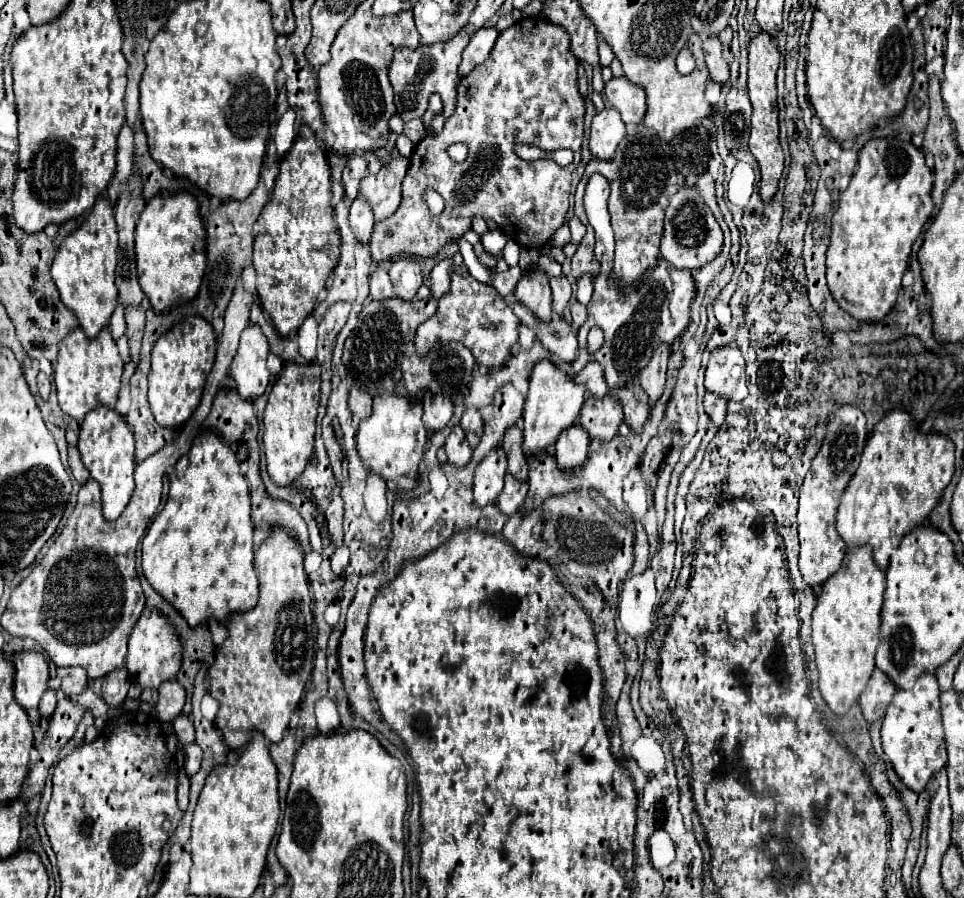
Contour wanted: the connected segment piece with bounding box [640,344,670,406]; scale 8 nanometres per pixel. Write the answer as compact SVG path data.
M660 344L646 368L640 370L640 384L650 396L650 406L654 406L664 390L666 382L666 366L668 366L668 356L670 356L670 344Z

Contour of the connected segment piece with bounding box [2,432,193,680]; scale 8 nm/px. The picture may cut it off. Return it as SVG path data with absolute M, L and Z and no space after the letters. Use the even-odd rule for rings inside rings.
M182 432L174 442L166 444L160 452L152 454L148 460L144 460L136 466L134 494L132 494L126 510L114 522L108 522L102 516L100 488L98 488L96 480L88 480L86 484L82 484L82 488L78 492L76 508L68 516L62 532L58 534L54 544L48 548L48 552L42 556L40 564L12 592L8 608L2 614L4 630L8 630L12 636L34 638L50 654L50 658L54 660L56 666L80 666L88 672L90 680L96 680L98 676L106 676L108 672L124 666L128 636L146 606L144 592L142 592L138 572L136 572L136 546L144 538L144 534L158 510L166 468L170 464L176 464L176 460L188 450L188 441L191 435L193 433Z

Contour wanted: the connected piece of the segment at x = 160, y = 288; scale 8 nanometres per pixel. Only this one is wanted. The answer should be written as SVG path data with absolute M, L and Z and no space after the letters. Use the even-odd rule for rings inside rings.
M190 194L158 196L150 200L136 226L138 280L156 314L168 312L176 302L188 302L198 294L206 268L206 230L198 202Z

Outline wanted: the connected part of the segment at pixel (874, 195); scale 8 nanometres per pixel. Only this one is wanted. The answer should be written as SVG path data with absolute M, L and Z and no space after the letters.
M878 138L870 140L860 150L856 172L850 178L850 186L840 194L838 208L832 216L832 234L826 252L828 288L838 306L858 322L880 322L892 310L902 286L902 276L908 268L912 244L934 208L930 188L932 172L924 162L924 154L908 140Z

